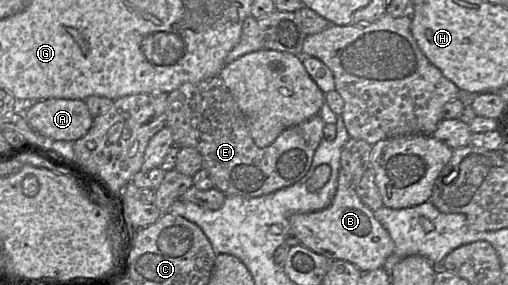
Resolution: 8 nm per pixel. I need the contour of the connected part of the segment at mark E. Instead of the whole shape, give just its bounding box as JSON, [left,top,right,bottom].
[166,76,325,197]

